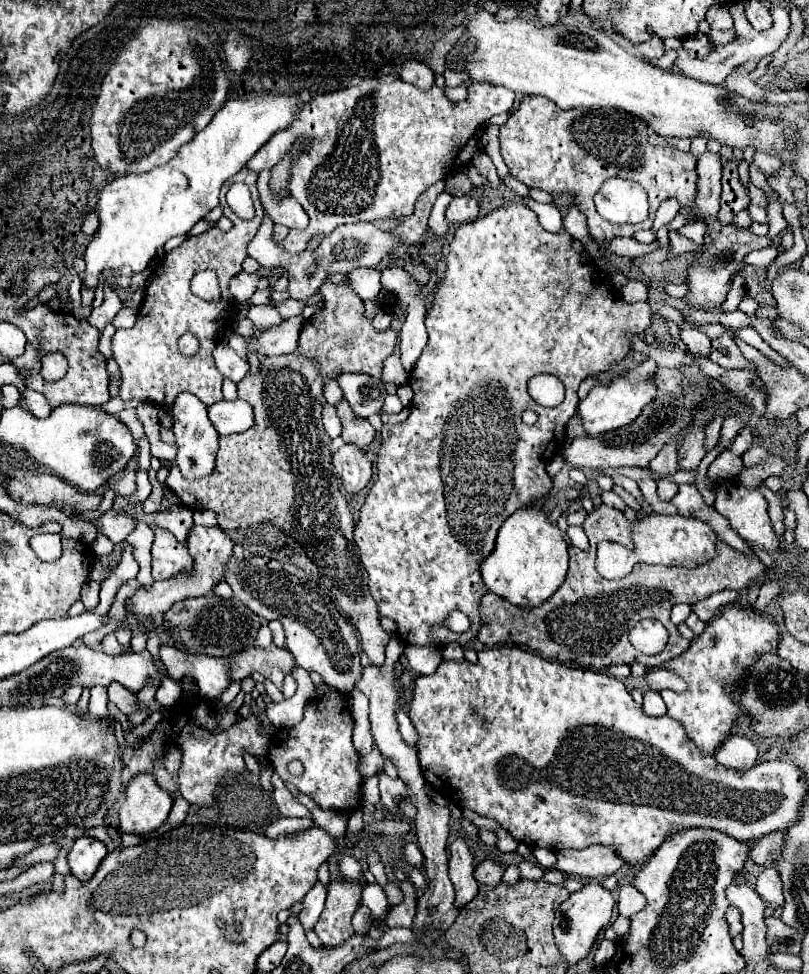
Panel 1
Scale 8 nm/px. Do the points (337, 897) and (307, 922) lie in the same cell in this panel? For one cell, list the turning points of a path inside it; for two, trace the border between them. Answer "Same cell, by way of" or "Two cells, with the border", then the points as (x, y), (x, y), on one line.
Two cells, with the border (313, 931), (316, 922), (320, 919), (320, 916), (322, 915), (322, 912), (325, 908), (325, 901), (328, 893), (327, 885)

